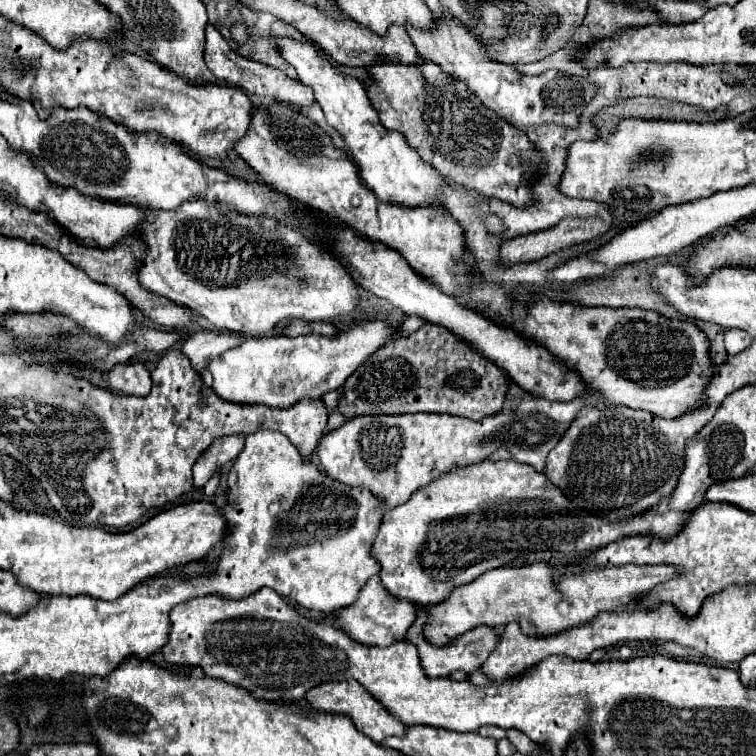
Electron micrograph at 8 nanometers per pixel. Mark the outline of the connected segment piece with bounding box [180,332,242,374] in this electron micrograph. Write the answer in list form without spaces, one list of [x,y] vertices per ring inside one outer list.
[[[196,332],[190,338],[180,342],[180,352],[186,354],[190,358],[194,370],[198,374],[202,374],[208,368],[210,358],[216,358],[224,350],[230,350],[238,344],[242,344],[240,334],[234,334],[234,332],[226,332],[226,334]]]

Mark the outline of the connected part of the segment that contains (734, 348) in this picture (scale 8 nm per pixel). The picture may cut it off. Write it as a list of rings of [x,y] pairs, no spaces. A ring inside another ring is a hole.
[[[728,330],[724,334],[724,338],[726,338],[728,354],[738,354],[738,352],[746,350],[750,346],[750,342],[752,342],[750,334],[746,334],[744,330]]]

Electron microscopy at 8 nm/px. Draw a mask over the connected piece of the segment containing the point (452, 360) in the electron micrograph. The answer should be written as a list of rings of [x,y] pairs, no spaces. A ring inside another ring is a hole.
[[[424,324],[408,338],[394,340],[376,350],[344,384],[346,396],[338,410],[350,416],[364,414],[412,414],[412,412],[446,412],[480,420],[502,410],[510,380],[494,362],[456,340],[442,326]]]

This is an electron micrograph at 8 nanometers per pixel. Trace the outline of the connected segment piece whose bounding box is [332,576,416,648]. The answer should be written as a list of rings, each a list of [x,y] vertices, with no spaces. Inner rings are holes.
[[[372,576],[366,586],[360,590],[358,600],[346,608],[340,608],[336,612],[332,612],[336,624],[354,640],[360,642],[362,646],[370,646],[370,648],[386,648],[392,646],[394,642],[402,640],[406,630],[410,628],[410,624],[414,622],[416,616],[416,604],[414,602],[406,602],[406,600],[398,600],[392,598],[380,584],[378,576]]]

